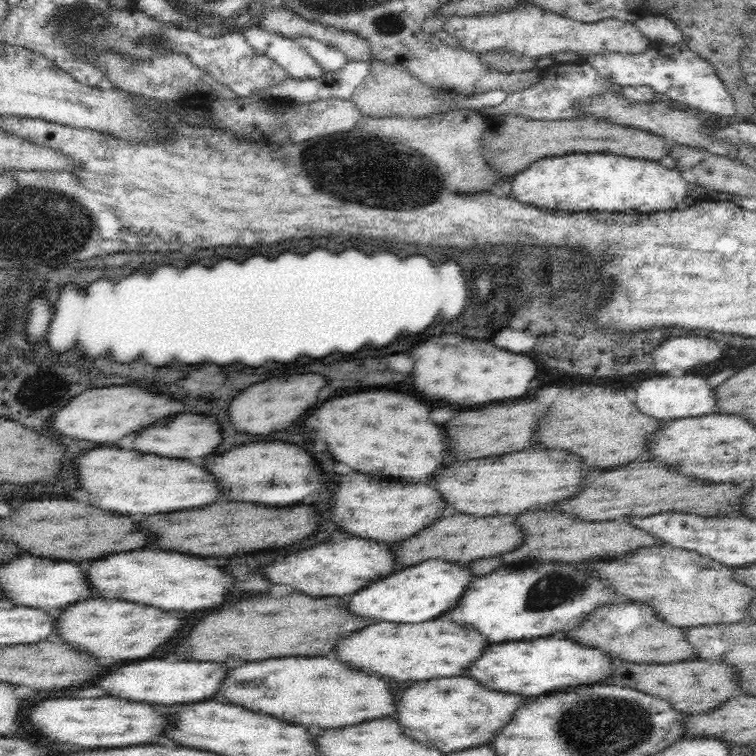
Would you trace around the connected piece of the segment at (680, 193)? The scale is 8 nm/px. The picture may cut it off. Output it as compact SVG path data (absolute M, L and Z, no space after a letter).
M572 153L560 156L542 158L534 162L526 170L516 174L514 192L520 196L534 196L534 198L518 198L524 204L532 204L536 208L544 210L556 210L556 212L590 212L590 214L630 214L630 212L642 212L642 214L656 214L658 212L670 212L676 205L686 198L686 180L680 173L662 162L648 159L626 158L624 155L606 156L598 153Z

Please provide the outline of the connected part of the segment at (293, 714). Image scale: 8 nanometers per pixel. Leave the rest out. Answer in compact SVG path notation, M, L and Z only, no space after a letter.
M268 658L258 662L244 662L240 666L234 666L226 672L224 680L220 682L216 690L216 698L220 696L232 706L240 706L248 712L262 712L286 724L304 726L307 730L314 728L336 728L346 724L364 722L368 718L382 718L392 716L394 710L394 686L386 684L384 680L376 676L366 676L362 672L348 670L346 666L340 666L336 660L328 658Z

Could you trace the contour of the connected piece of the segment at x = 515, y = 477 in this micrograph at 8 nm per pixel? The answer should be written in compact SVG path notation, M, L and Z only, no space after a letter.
M530 450L516 454L501 454L496 458L476 458L472 462L450 462L436 470L432 488L440 492L444 504L462 514L520 514L530 508L542 508L544 504L556 502L568 494L575 493L580 487L580 479L584 479L590 471L581 466L581 460L575 454L560 450Z

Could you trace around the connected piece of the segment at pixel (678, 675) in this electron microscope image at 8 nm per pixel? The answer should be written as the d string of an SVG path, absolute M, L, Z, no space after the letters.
M695 658L692 660L694 662L686 660L664 665L636 665L617 661L600 684L604 686L616 684L620 688L632 688L644 692L648 696L666 700L678 712L696 712L696 710L700 710L696 713L706 712L716 708L720 702L724 702L724 698L734 696L734 692L740 694L737 682L734 682L732 667L710 661L696 662Z

